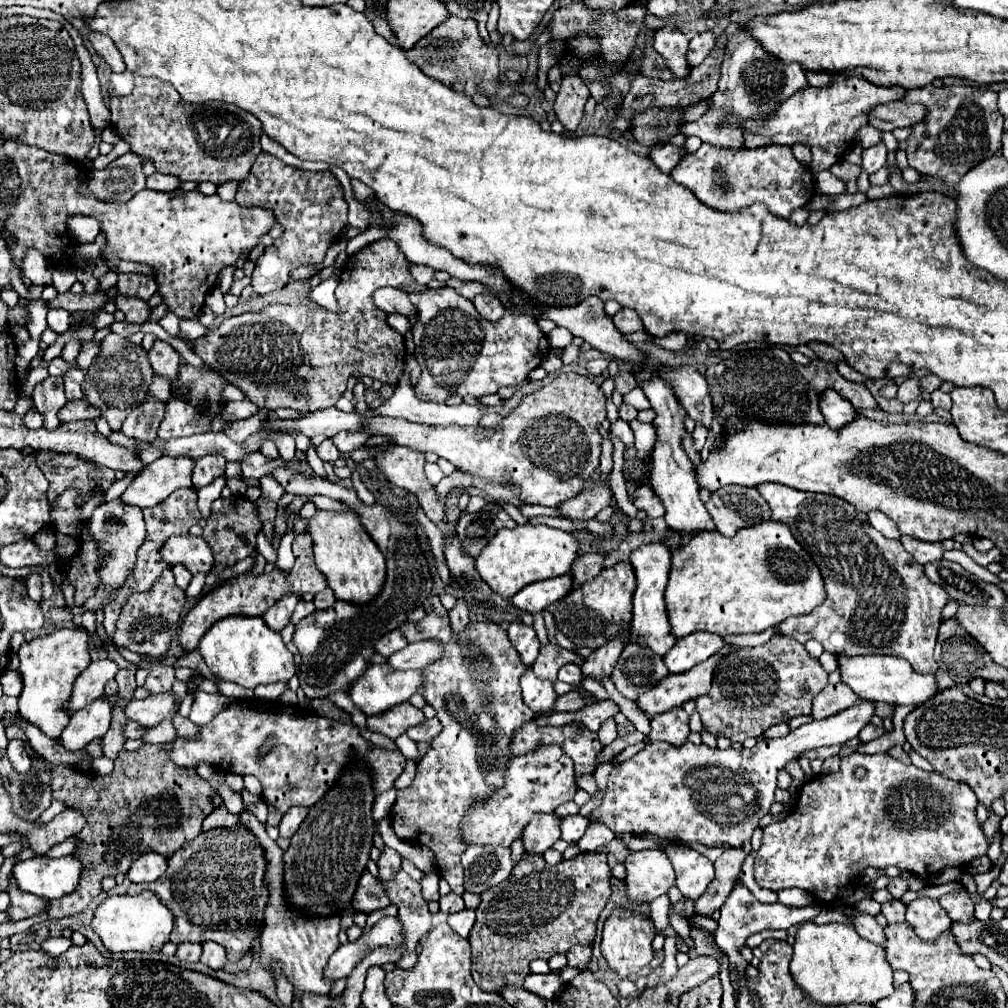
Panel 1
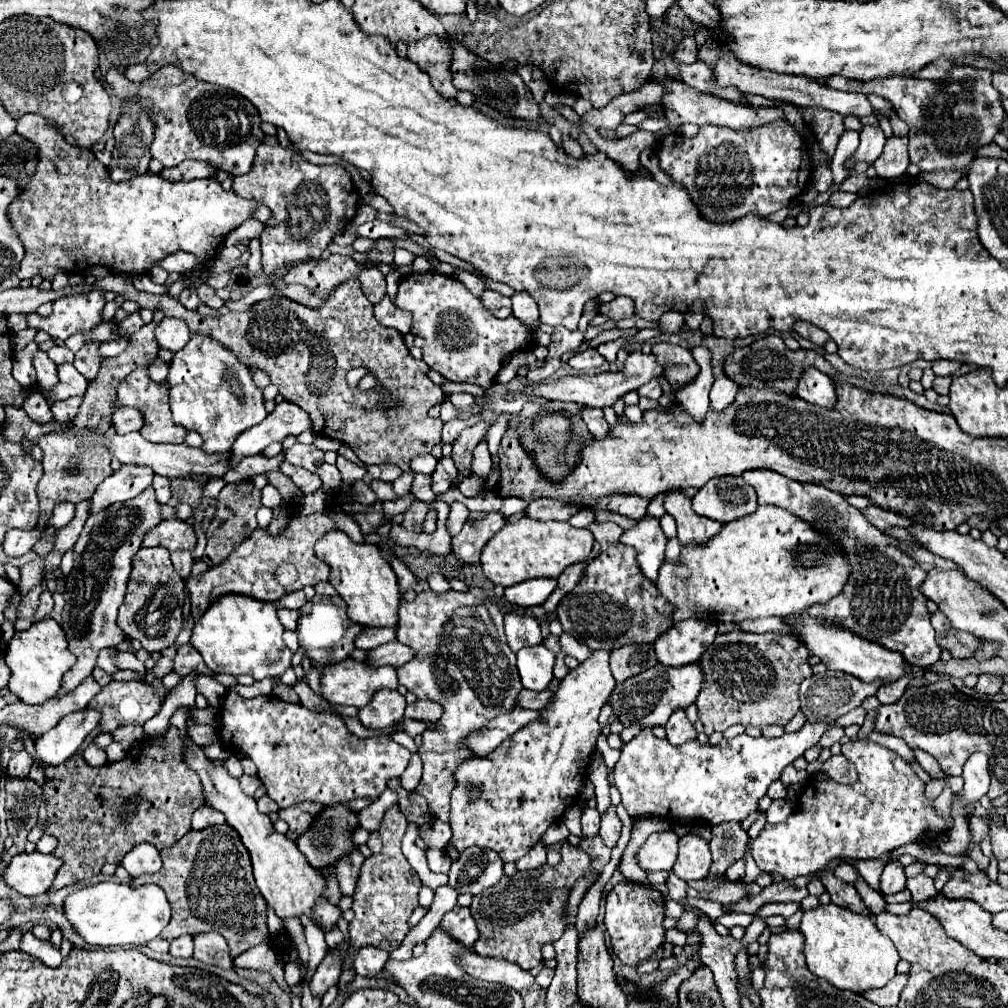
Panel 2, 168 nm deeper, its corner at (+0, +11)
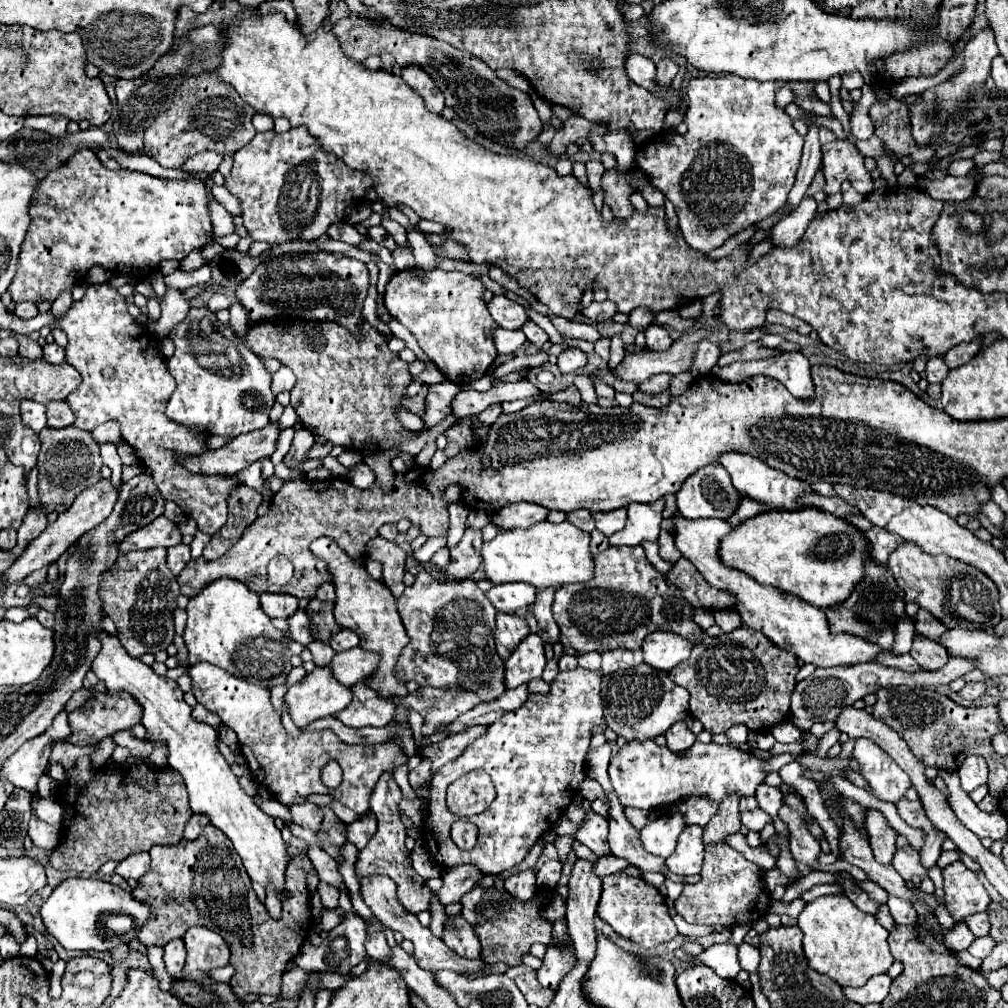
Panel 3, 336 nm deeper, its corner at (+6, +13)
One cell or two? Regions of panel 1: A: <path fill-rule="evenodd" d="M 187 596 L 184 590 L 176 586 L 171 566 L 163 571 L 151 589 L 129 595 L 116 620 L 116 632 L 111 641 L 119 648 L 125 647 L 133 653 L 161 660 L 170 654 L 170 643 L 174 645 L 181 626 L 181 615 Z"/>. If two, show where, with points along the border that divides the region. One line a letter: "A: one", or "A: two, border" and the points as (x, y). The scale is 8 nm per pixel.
A: one

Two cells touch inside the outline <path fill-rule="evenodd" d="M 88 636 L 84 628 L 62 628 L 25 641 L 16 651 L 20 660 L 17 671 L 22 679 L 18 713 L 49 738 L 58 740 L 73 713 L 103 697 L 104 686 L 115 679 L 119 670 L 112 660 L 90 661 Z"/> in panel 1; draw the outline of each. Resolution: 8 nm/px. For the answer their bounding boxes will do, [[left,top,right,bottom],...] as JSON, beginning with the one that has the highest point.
[[16,628,91,740],[67,659,119,716]]

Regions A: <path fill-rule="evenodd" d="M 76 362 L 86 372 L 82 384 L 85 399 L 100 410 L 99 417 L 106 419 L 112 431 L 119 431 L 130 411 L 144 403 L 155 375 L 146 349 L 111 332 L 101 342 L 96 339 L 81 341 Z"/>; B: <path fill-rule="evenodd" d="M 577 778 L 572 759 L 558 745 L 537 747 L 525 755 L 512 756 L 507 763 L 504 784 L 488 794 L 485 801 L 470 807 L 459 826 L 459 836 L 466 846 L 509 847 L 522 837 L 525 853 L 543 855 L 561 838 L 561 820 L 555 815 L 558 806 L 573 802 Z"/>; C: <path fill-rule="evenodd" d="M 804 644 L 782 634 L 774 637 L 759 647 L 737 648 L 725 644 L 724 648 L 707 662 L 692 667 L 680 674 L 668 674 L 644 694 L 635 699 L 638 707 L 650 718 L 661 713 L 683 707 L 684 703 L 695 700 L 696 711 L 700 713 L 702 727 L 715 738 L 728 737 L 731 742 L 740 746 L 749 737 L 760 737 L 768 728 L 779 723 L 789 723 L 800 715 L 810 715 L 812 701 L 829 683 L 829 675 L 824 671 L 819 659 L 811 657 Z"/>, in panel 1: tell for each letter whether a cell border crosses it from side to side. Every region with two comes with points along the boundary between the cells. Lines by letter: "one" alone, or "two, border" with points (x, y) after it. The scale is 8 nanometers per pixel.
A: two, border (101, 342), (100, 352), (91, 361), (86, 370)
B: two, border (554, 813), (536, 813), (523, 829), (522, 837)
C: two, border (737, 649), (730, 649), (719, 659), (712, 673), (709, 690), (695, 700)

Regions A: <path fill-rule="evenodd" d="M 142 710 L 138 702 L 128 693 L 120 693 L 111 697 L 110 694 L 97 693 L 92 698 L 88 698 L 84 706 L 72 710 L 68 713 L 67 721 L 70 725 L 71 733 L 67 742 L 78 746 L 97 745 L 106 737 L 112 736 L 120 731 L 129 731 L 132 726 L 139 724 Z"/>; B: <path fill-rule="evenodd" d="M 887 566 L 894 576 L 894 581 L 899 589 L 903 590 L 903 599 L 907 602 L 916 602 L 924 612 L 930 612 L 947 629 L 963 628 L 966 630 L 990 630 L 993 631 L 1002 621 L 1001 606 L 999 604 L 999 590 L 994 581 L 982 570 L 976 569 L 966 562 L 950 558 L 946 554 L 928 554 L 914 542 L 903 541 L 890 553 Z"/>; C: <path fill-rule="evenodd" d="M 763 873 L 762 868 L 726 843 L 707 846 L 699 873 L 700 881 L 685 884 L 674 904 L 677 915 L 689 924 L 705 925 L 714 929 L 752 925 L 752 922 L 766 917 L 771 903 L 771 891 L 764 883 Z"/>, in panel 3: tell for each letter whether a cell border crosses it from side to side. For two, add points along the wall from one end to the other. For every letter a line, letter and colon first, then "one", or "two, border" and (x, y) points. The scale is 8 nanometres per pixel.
A: one
B: one
C: one

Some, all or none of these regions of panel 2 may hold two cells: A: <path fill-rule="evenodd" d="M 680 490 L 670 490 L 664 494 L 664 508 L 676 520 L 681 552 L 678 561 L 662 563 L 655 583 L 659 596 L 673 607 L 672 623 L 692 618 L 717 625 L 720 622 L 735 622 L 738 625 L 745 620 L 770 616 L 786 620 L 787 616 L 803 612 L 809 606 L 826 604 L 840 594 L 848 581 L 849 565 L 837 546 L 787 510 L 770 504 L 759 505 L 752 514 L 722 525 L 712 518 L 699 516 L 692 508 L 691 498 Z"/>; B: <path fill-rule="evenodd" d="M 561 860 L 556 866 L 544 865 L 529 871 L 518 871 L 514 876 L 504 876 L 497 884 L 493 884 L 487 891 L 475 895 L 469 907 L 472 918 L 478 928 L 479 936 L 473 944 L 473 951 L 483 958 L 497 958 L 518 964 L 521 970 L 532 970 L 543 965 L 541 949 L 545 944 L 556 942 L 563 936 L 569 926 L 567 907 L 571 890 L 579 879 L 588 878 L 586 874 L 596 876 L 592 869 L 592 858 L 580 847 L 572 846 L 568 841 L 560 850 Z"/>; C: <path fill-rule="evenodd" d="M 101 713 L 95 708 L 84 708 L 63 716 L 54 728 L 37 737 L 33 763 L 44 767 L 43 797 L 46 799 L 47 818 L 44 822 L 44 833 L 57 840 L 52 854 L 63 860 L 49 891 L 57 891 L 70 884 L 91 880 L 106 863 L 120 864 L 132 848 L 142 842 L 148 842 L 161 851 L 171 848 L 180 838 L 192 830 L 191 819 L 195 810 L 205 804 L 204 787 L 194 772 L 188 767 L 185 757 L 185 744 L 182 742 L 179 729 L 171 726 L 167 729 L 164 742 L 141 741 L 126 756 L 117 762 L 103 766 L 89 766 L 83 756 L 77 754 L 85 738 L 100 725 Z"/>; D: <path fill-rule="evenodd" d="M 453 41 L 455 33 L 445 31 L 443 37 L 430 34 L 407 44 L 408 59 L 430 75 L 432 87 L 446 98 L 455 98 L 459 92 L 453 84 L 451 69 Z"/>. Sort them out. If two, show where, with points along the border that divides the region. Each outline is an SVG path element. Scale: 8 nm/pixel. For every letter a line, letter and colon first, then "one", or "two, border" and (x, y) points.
A: two, border (723, 525), (704, 542), (686, 543), (681, 546)
B: one
C: two, border (76, 754), (74, 753), (57, 765), (49, 764), (44, 767)
D: one

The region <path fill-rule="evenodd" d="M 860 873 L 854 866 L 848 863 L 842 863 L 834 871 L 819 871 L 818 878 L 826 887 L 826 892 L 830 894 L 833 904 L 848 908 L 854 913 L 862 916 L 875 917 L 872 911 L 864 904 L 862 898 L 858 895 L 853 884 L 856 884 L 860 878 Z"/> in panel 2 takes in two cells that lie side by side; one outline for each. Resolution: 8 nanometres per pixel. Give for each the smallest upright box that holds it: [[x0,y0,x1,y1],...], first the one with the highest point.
[[833,863,861,885],[818,869,875,917]]

